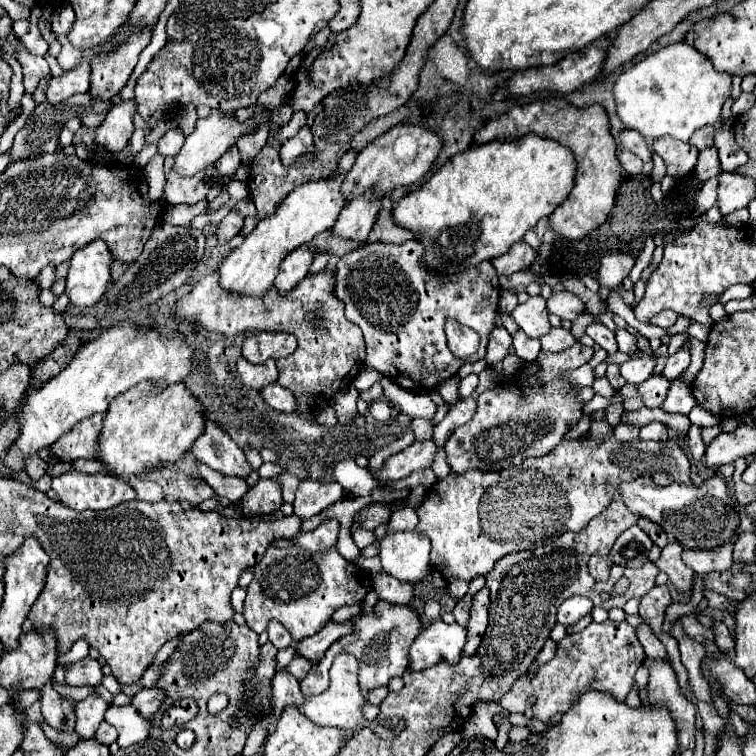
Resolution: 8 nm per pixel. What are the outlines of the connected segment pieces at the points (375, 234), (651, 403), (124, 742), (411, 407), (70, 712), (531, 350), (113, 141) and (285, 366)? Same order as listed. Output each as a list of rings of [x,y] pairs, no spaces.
[[[390,196],[382,198],[382,210],[374,222],[368,242],[384,242],[384,244],[402,244],[406,240],[416,240],[418,234],[400,228],[392,222],[392,202]]]
[[[650,376],[646,382],[638,386],[638,392],[648,408],[658,408],[666,400],[670,388],[670,380],[664,376]]]
[[[110,706],[106,710],[106,722],[118,730],[118,746],[132,746],[148,736],[150,720],[144,720],[132,706]]]
[[[382,378],[380,384],[384,390],[384,398],[388,400],[390,406],[396,406],[400,414],[406,414],[410,418],[426,418],[426,420],[432,420],[432,416],[436,414],[436,406],[428,394],[404,390],[390,378]]]
[[[46,684],[42,688],[42,716],[44,720],[54,726],[58,732],[72,732],[74,730],[74,722],[76,722],[76,716],[74,716],[74,706],[68,698],[60,696],[52,684]]]
[[[518,330],[514,336],[514,350],[516,350],[516,356],[522,360],[522,362],[534,362],[536,356],[540,354],[540,340],[534,340],[534,338],[528,338],[522,330]]]
[[[122,102],[118,106],[112,106],[106,114],[106,120],[96,130],[94,144],[96,148],[104,148],[106,152],[120,152],[124,146],[128,146],[128,140],[134,132],[132,114],[136,112],[134,102]]]
[[[332,272],[306,276],[298,286],[280,296],[272,288],[264,298],[228,294],[218,286],[218,274],[204,276],[190,294],[176,302],[176,318],[194,322],[200,328],[216,334],[240,334],[248,330],[280,330],[290,332],[298,340],[294,354],[276,361],[280,378],[278,384],[288,388],[296,398],[296,412],[314,418],[316,410],[326,406],[332,396],[352,384],[354,376],[364,366],[364,338],[356,324],[344,318],[344,302],[334,294]]]

